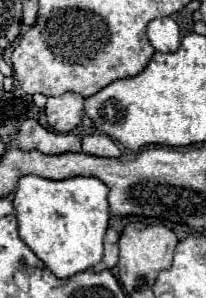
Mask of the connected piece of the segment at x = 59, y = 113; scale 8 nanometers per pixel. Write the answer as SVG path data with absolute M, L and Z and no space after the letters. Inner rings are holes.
M65 93L49 97L45 105L45 117L53 131L69 133L83 119L83 97L79 93Z

